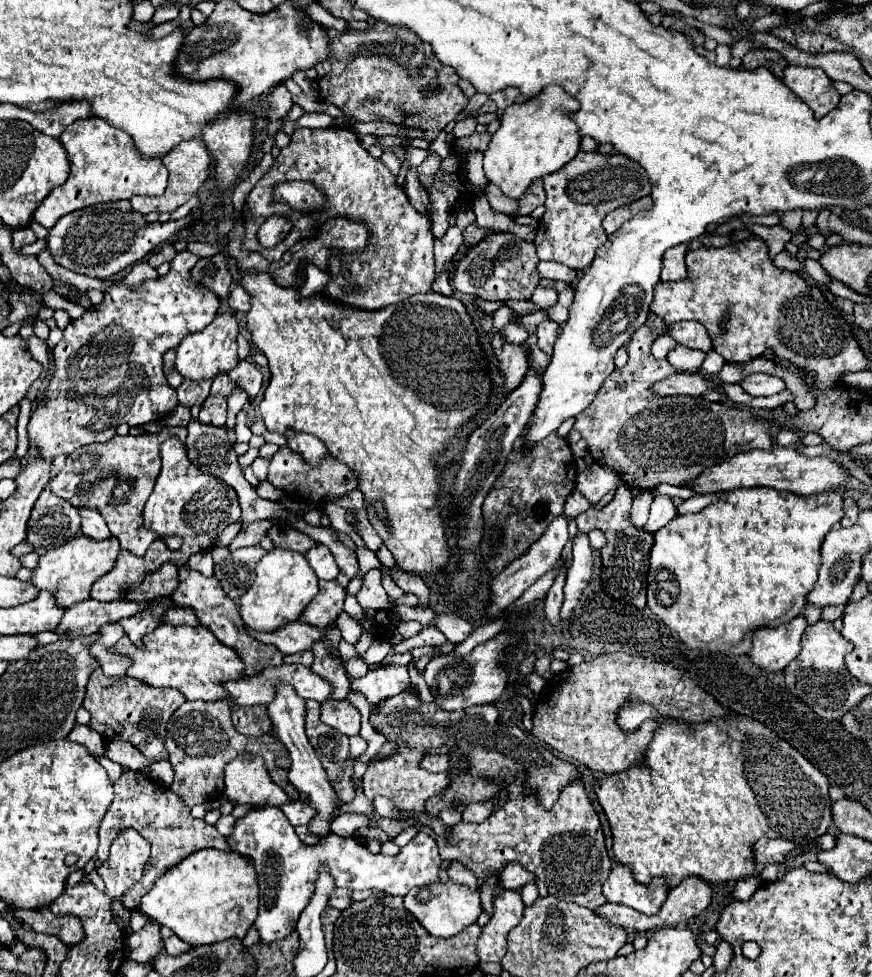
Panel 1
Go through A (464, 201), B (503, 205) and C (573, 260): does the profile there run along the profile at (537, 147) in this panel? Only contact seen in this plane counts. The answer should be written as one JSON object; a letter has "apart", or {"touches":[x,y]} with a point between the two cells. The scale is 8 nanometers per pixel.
{"A":{"touches":[488,145]},"B":{"touches":[503,191]},"C":{"touches":[561,167]}}

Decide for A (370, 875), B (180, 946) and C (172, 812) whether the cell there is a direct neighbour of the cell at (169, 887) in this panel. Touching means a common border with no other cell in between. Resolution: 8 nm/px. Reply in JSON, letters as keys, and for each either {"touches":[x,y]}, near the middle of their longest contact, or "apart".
{"A":{"touches":[256,880]},"B":{"touches":[182,939]},"C":{"touches":[178,863]}}

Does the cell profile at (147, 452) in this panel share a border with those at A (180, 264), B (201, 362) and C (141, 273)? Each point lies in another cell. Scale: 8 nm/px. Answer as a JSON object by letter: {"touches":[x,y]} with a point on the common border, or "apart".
{"A":{"touches":[91,443]},"B":"apart","C":"apart"}

